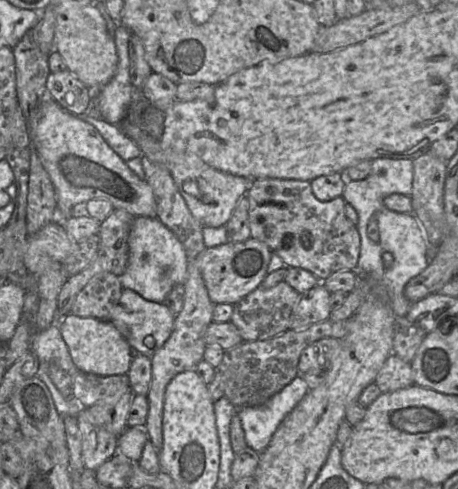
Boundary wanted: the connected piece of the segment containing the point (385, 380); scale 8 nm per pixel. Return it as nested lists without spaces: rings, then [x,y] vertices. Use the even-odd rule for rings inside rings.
[[[392,353],[377,374],[375,383],[382,393],[393,392],[414,384],[411,363]]]

